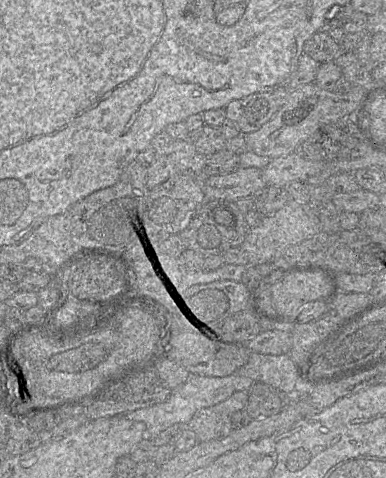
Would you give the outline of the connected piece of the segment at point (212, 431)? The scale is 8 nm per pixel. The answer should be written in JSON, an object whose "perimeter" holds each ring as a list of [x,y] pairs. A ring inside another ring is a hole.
{"perimeter":[[[235,392],[225,401],[199,410],[185,427],[196,433],[198,442],[223,438],[233,430],[232,415],[245,410],[247,402],[248,392]]]}

